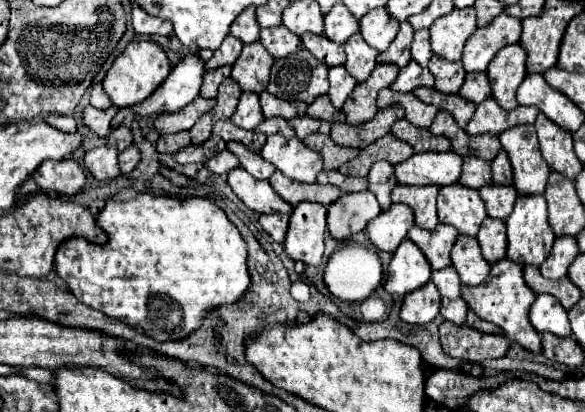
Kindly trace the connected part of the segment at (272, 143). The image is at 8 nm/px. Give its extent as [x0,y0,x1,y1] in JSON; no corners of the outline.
[260,135,322,183]

